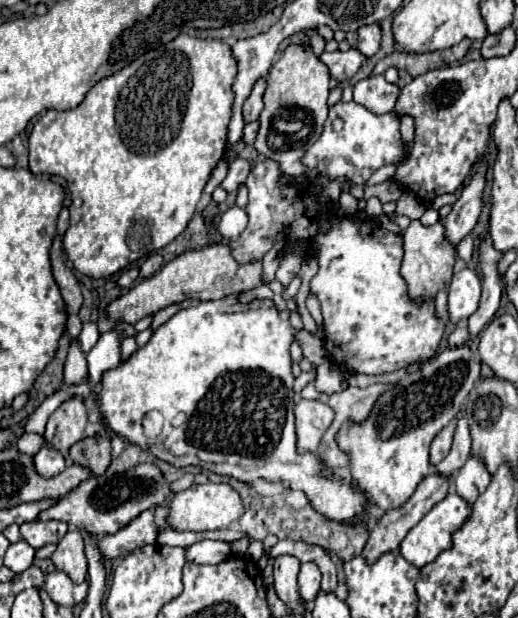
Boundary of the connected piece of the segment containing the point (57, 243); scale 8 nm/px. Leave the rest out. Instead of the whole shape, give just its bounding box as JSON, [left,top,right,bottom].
[50,235,82,314]

